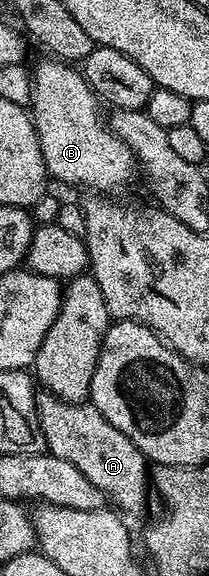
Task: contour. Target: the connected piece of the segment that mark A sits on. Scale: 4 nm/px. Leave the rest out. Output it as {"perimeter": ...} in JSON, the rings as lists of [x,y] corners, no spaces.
{"perimeter":[[[41,390],[37,393],[37,413],[48,455],[71,462],[75,470],[81,471],[95,486],[99,486],[106,501],[114,509],[122,513],[137,512],[144,506],[149,492],[151,496],[151,480],[147,468],[145,472],[145,455],[138,450],[135,442],[131,442],[131,438],[127,438],[127,434],[115,430],[115,426],[103,418],[99,409],[89,402],[68,404],[58,396]]]}

